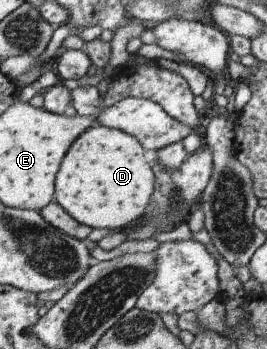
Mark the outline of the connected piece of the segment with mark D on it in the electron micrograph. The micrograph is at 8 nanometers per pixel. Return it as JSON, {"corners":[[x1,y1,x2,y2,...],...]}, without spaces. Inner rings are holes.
{"corners":[[102,125,90,126,68,149,55,177,58,205,91,229,127,227,144,215,154,191,150,154,133,135]]}

